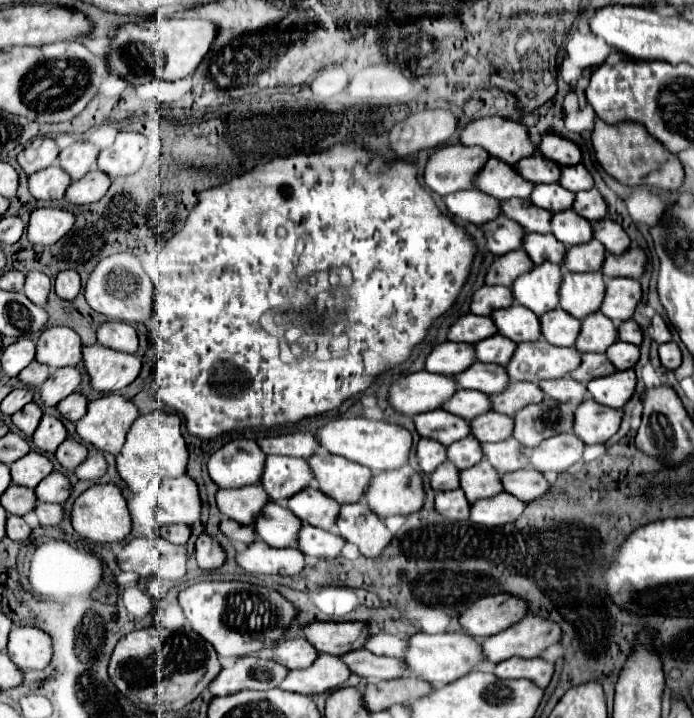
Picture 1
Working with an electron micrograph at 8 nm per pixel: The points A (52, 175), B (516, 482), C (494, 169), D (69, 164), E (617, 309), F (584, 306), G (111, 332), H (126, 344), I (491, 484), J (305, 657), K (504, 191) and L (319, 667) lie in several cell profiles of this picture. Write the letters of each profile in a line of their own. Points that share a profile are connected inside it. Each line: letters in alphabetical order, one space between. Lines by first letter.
A
B
C K
D
E
F
G H
I
J
L

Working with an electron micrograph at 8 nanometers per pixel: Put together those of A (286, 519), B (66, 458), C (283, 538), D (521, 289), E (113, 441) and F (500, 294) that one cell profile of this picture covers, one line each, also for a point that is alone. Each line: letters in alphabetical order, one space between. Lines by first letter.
A C
B
D
E
F

